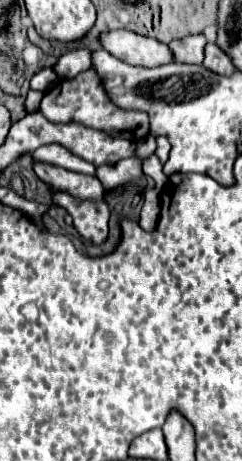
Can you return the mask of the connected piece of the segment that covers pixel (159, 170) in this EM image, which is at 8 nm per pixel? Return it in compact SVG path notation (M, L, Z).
M153 154L144 160L142 169L145 175L153 178L155 181L156 189L163 191L168 183L168 177L163 173L163 165L159 158Z

